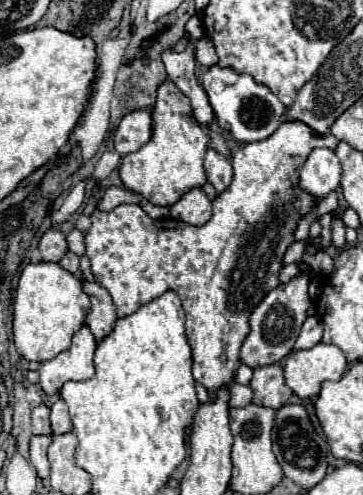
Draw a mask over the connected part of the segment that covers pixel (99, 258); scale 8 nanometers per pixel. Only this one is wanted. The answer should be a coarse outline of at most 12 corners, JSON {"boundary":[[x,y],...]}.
{"boundary":[[286,120],[234,158],[212,218],[92,212],[118,316],[174,290],[194,380],[234,384],[280,284],[298,170],[338,146]]}

